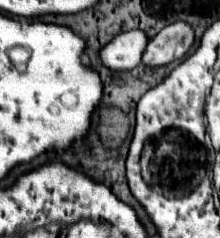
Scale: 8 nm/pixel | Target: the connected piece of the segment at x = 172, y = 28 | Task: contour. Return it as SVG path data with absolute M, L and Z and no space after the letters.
M175 21L163 27L147 45L143 63L149 67L167 65L171 61L183 59L195 43L195 31L187 21Z

